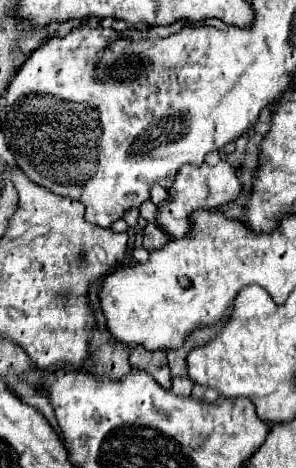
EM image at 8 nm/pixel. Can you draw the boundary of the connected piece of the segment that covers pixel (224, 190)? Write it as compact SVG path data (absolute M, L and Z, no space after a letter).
M218 162L214 166L210 164L202 164L202 166L180 166L174 184L168 188L168 200L158 206L158 228L162 232L166 232L172 238L182 238L188 232L188 214L194 210L214 210L230 200L234 200L240 192L240 184L238 178L234 176L234 168L228 162Z

